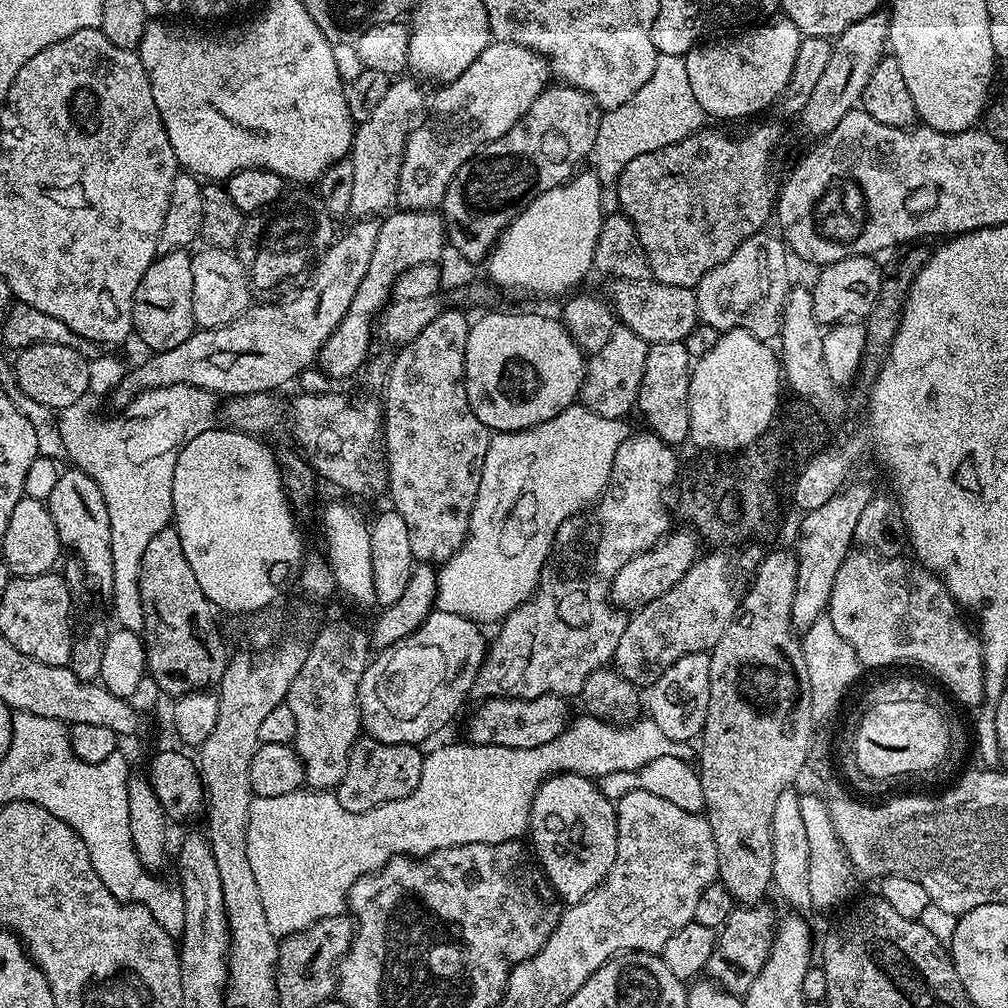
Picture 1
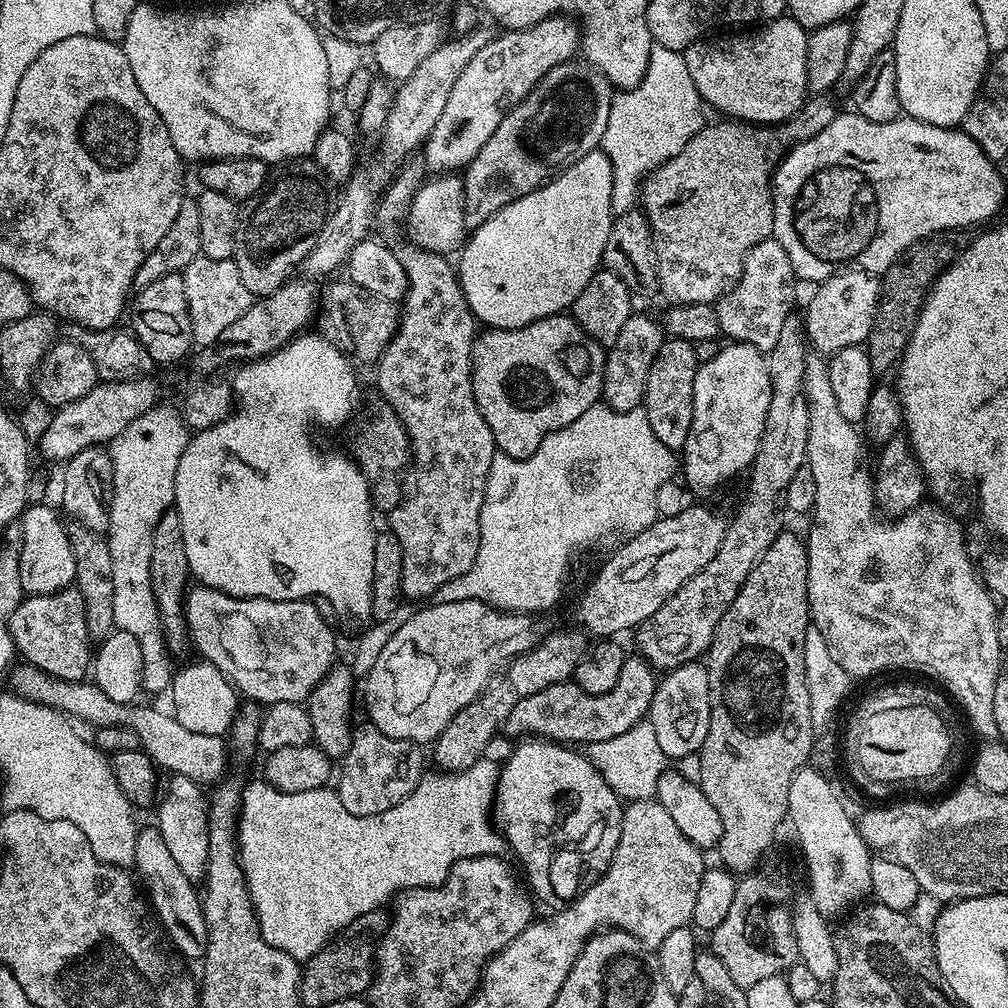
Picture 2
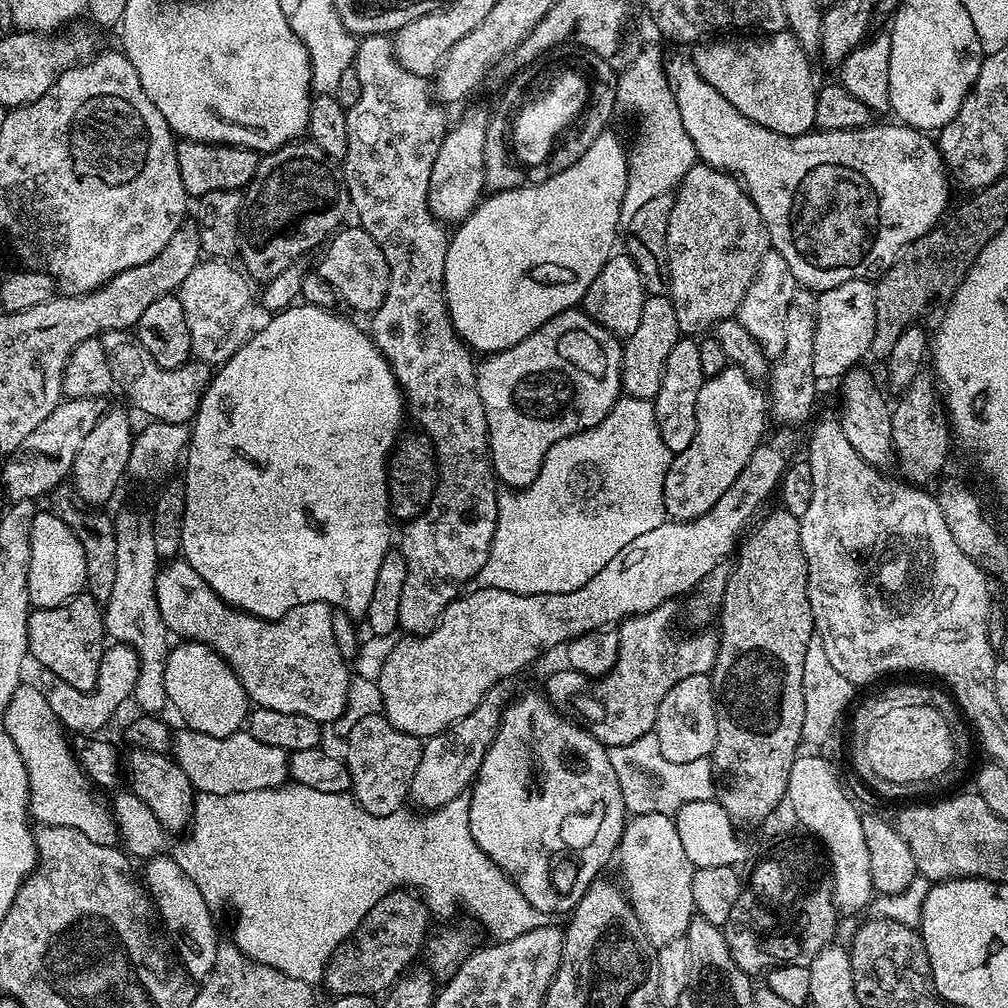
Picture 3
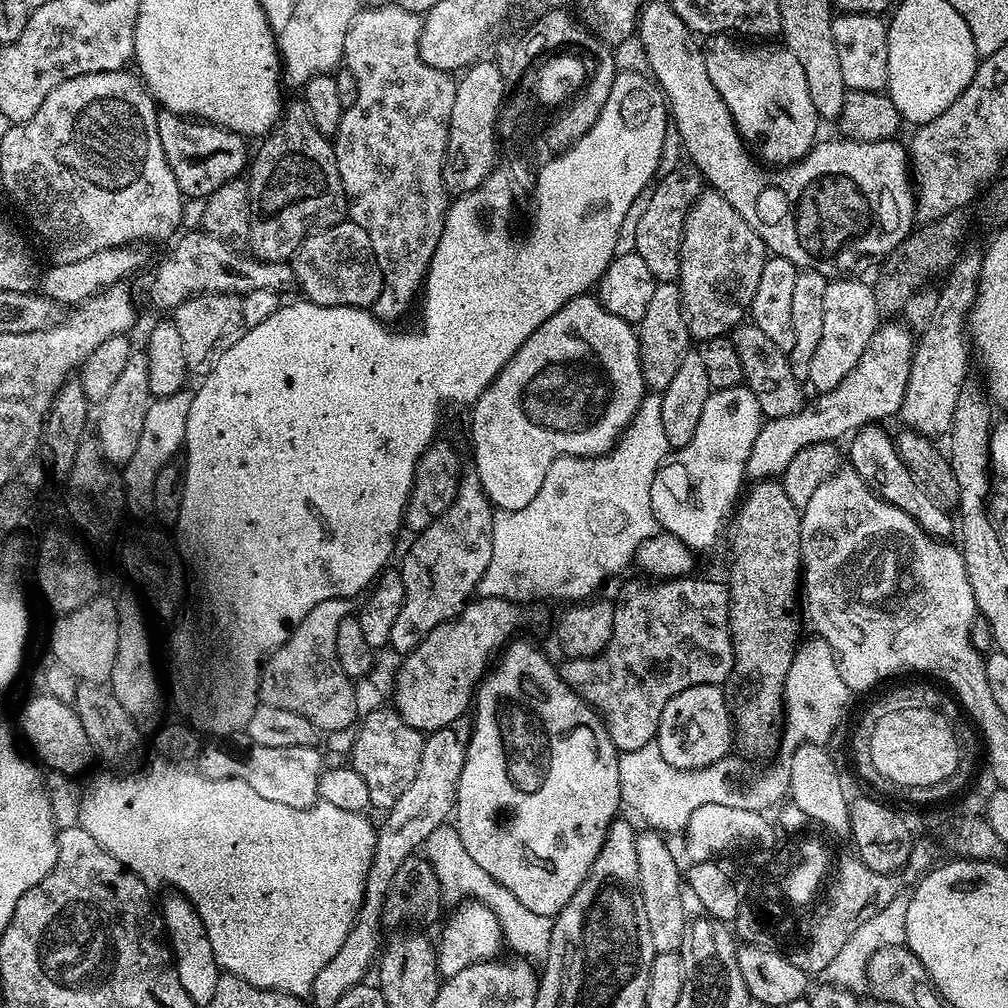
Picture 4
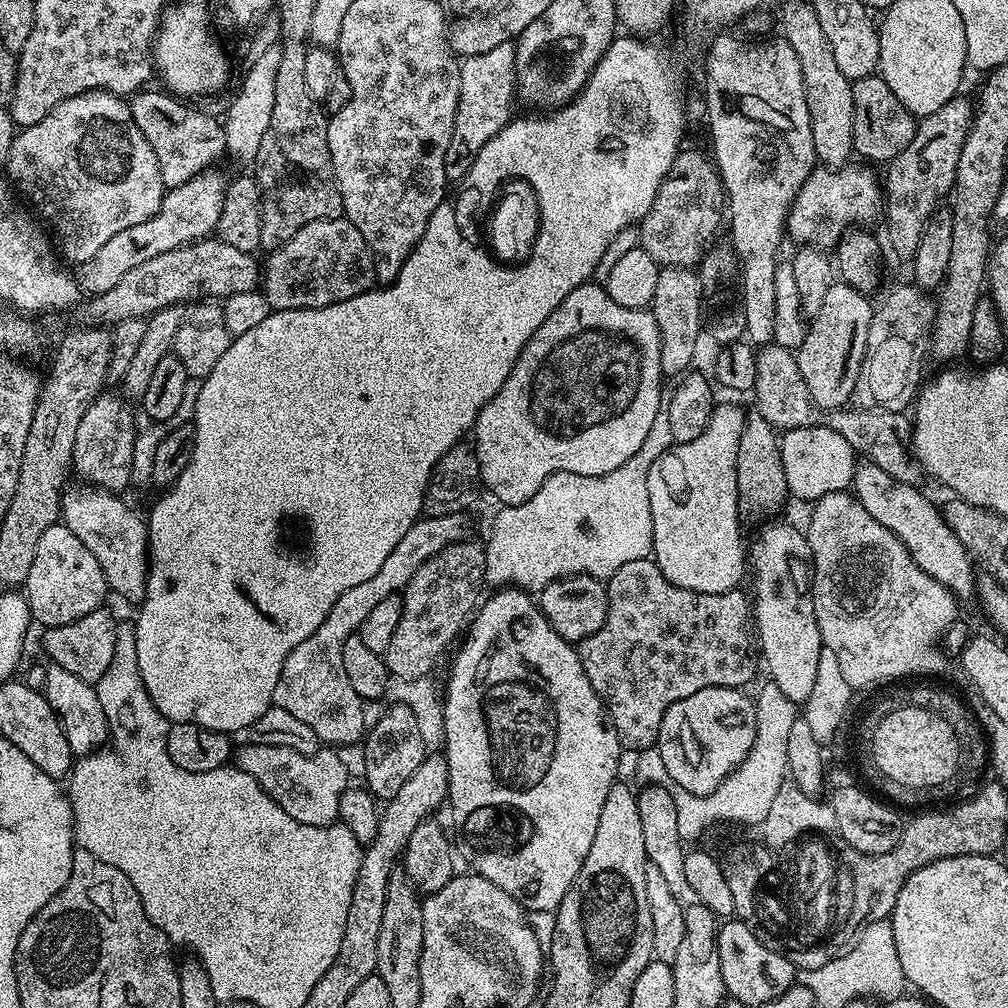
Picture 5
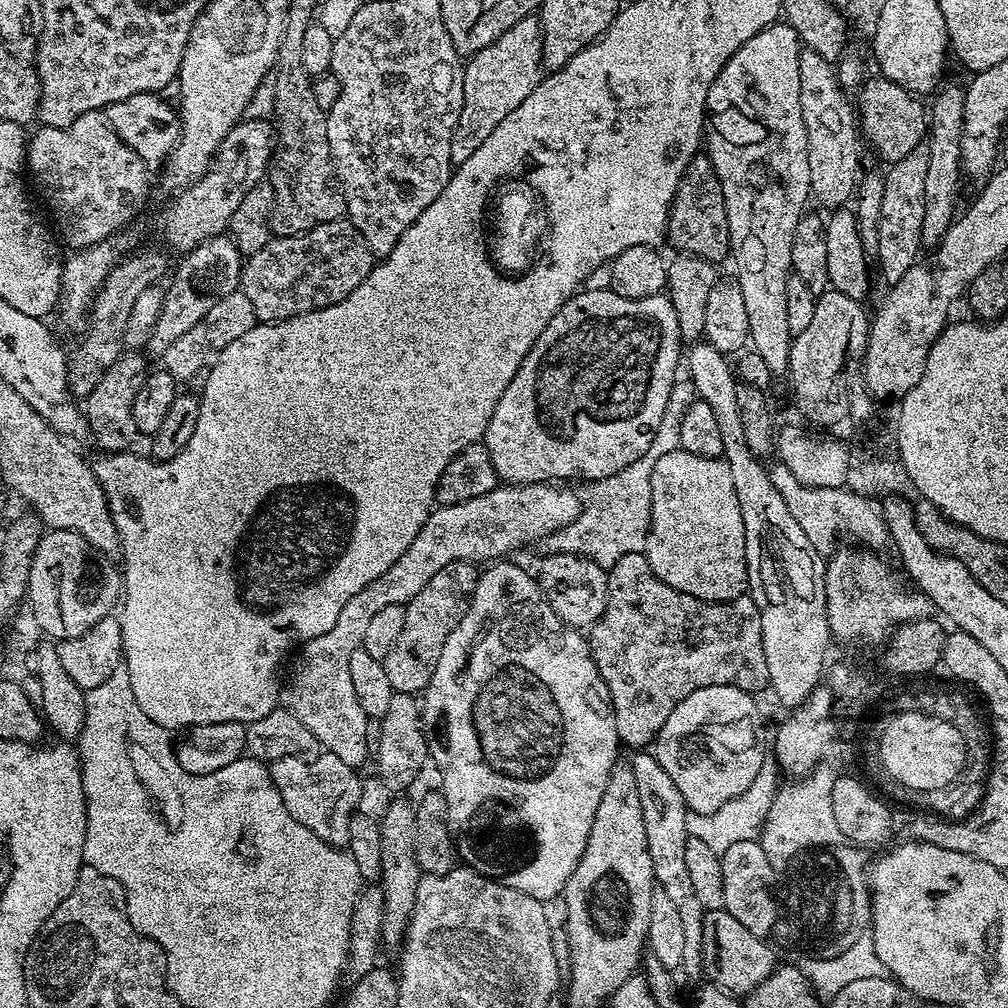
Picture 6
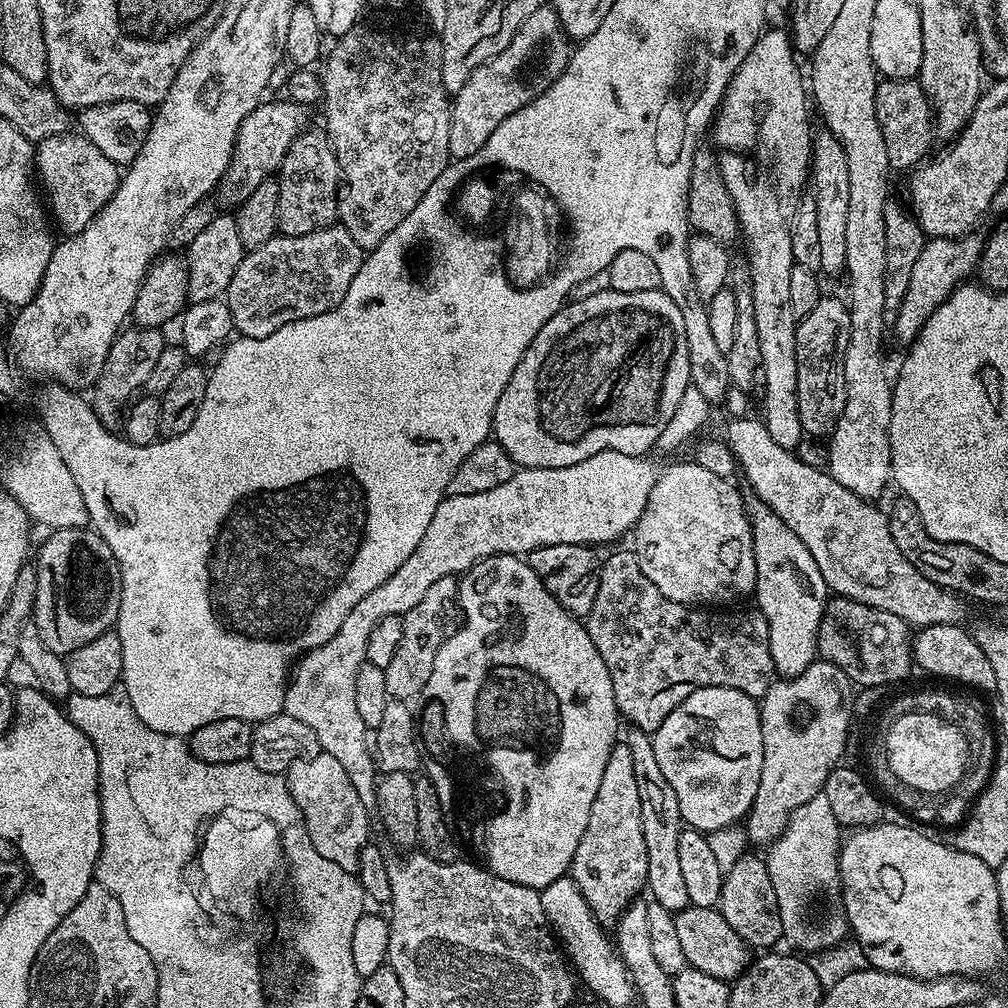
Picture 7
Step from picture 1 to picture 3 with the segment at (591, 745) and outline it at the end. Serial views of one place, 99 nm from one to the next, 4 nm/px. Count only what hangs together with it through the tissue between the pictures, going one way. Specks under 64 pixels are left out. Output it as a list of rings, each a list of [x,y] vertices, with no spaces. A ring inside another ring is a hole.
[[[651,732],[630,742],[626,746],[608,749],[610,766],[614,766],[614,774],[618,774],[618,786],[622,790],[625,809],[632,816],[641,816],[647,812],[657,812],[672,816],[672,804],[680,800],[680,788],[676,788],[676,772],[680,768],[668,768],[664,764],[666,757],[661,753],[661,742],[657,733]],[[292,784],[282,788],[267,788],[266,790],[250,790],[242,794],[206,794],[199,793],[192,806],[192,823],[186,829],[188,837],[176,844],[176,849],[170,852],[173,860],[186,870],[186,878],[198,886],[202,898],[206,898],[208,907],[219,910],[229,904],[236,911],[236,925],[232,928],[231,939],[238,950],[246,954],[259,964],[270,966],[290,978],[298,978],[302,982],[313,986],[319,985],[324,978],[324,967],[328,960],[338,950],[341,942],[352,933],[358,925],[374,910],[374,902],[386,898],[386,894],[397,890],[415,890],[428,905],[429,913],[433,917],[441,916],[448,920],[456,912],[456,907],[461,904],[486,931],[492,935],[493,941],[499,942],[518,938],[522,934],[530,934],[530,930],[538,930],[550,923],[549,913],[539,912],[516,888],[516,885],[505,876],[503,870],[481,850],[474,836],[470,834],[470,814],[468,813],[468,796],[462,795],[446,802],[441,808],[425,811],[424,816],[411,816],[408,810],[401,810],[389,816],[375,816],[362,810],[351,795],[339,792],[338,794],[322,794],[322,790],[310,790],[301,784]]]

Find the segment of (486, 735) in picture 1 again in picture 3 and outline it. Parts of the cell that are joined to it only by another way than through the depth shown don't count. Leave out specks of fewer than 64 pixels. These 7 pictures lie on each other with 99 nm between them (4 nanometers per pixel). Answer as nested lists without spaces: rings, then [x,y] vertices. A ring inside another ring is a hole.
[[[669,602],[662,606],[658,606],[654,610],[650,610],[649,612],[638,612],[635,616],[629,616],[628,619],[620,621],[618,625],[618,631],[620,633],[620,637],[618,638],[618,654],[616,655],[616,661],[611,670],[609,670],[604,676],[593,678],[586,674],[582,674],[581,672],[576,672],[570,667],[561,666],[557,672],[550,673],[548,681],[542,685],[542,691],[544,695],[547,696],[548,701],[552,703],[553,706],[562,713],[562,715],[575,720],[578,724],[581,724],[591,736],[598,738],[598,742],[602,742],[604,747],[607,749],[626,746],[630,742],[635,742],[638,738],[642,738],[643,735],[651,733],[656,727],[658,706],[662,706],[662,698],[666,698],[666,694],[670,694],[672,687],[674,687],[682,678],[690,678],[690,674],[702,674],[703,676],[709,675],[714,666],[714,662],[718,658],[718,650],[720,649],[720,638],[715,631],[706,632],[710,630],[692,630],[696,632],[690,633],[689,636],[683,636],[683,634],[676,629],[676,606],[675,603]]]

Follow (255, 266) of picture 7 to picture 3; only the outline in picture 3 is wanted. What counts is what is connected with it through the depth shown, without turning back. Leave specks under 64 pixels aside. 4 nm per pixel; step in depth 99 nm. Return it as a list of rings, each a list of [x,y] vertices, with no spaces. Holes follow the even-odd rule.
[[[359,226],[341,227],[332,233],[330,239],[323,245],[320,256],[318,275],[336,291],[337,297],[344,300],[352,308],[371,314],[386,298],[390,282],[390,268],[386,266],[386,258],[382,258],[382,250],[378,250],[378,242],[366,234]]]

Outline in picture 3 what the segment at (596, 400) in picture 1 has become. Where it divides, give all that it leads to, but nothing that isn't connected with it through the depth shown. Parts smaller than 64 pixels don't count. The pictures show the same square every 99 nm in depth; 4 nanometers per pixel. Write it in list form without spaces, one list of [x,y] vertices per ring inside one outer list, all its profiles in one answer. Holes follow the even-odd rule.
[[[649,295],[642,306],[642,322],[638,330],[623,341],[620,354],[620,386],[624,396],[655,401],[658,386],[662,386],[662,374],[666,370],[666,358],[670,350],[682,339],[674,306],[667,295]]]

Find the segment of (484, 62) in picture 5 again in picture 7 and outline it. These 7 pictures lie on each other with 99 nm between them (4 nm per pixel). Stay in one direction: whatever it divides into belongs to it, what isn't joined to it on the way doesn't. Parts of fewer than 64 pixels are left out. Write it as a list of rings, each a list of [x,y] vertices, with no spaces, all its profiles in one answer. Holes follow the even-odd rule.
[[[541,6],[538,10],[534,10],[534,14],[530,14],[530,18],[526,18],[526,22],[522,22],[522,26],[514,34],[514,38],[510,38],[510,46],[506,46],[506,50],[502,50],[502,54],[498,54],[490,62],[478,66],[478,70],[474,70],[474,74],[470,74],[470,78],[466,78],[466,86],[462,86],[462,90],[454,93],[452,117],[450,118],[449,157],[452,160],[461,160],[470,158],[470,154],[478,154],[478,150],[482,150],[486,138],[490,138],[490,134],[494,134],[494,130],[498,130],[498,126],[505,118],[522,110],[522,106],[526,106],[531,100],[538,98],[538,94],[542,94],[560,77],[562,70],[566,70],[569,55],[570,37],[564,32],[562,22],[555,10],[551,6]]]

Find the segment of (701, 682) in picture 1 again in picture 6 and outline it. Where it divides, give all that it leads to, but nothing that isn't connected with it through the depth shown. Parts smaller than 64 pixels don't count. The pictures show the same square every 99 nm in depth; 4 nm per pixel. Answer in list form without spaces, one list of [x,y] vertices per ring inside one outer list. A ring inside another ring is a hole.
[[[729,684],[726,686],[706,686],[702,690],[694,690],[694,694],[690,694],[690,698],[682,698],[682,702],[678,702],[678,706],[674,706],[670,718],[666,718],[666,726],[662,726],[662,730],[654,741],[654,755],[656,761],[662,766],[662,770],[666,770],[666,774],[670,774],[670,778],[674,778],[674,786],[678,786],[678,790],[682,793],[682,798],[686,802],[689,812],[706,815],[716,812],[723,804],[738,798],[738,794],[742,794],[747,790],[750,782],[754,782],[754,778],[758,778],[758,770],[765,768],[764,720],[760,717],[760,708],[756,705],[756,699],[757,697],[753,693],[744,692],[741,688],[735,688]]]

